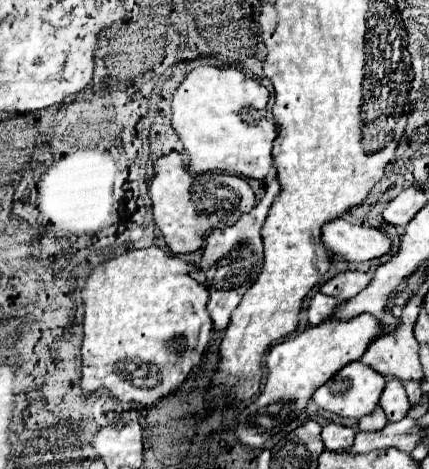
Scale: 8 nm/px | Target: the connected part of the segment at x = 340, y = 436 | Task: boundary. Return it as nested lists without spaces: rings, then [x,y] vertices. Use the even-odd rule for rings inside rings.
[[[329,423],[329,425],[323,427],[321,437],[323,437],[323,443],[325,443],[327,451],[343,451],[353,443],[355,431],[351,427],[345,427],[345,425]]]

